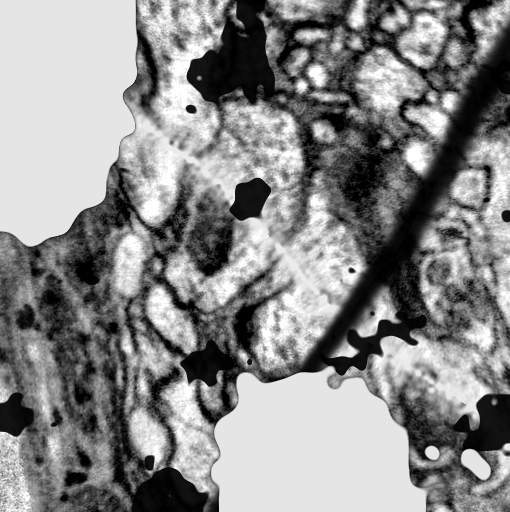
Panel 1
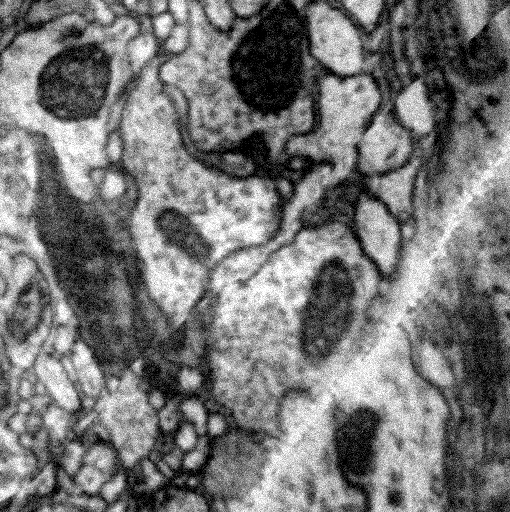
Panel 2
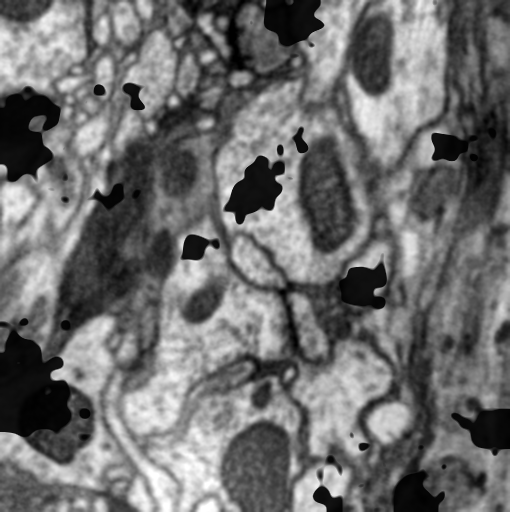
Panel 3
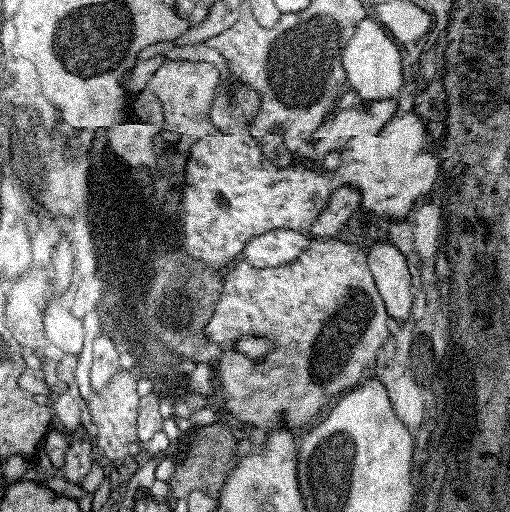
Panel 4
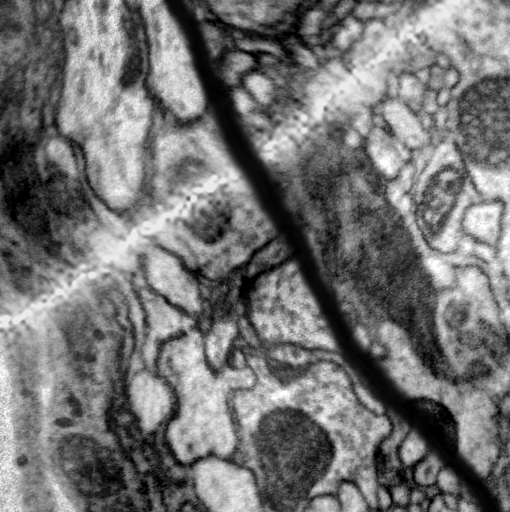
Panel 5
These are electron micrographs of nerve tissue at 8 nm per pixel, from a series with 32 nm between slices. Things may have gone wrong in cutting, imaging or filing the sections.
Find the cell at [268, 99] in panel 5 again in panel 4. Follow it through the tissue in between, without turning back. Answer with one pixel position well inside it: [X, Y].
[155, 445]

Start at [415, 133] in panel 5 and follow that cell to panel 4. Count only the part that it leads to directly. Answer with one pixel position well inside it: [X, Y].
[63, 329]

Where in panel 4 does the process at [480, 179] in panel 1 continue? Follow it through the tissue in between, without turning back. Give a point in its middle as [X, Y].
[11, 249]

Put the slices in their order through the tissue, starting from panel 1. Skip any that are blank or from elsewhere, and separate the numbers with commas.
1, 5, 2, 3, 4

